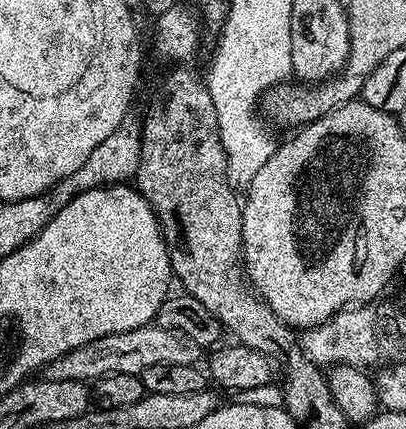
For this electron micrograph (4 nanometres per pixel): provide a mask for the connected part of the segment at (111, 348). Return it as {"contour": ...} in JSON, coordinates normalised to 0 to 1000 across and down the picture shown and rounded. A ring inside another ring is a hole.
{"contour":[[[384,755],[325,765],[315,774],[286,774],[266,783],[246,783],[246,793],[227,793],[197,811],[150,825],[108,855],[111,879],[128,886],[187,886],[229,893],[268,872],[347,874],[355,858],[372,848],[463,848],[480,851],[490,839],[493,811],[473,793],[448,779],[394,765]]]}

